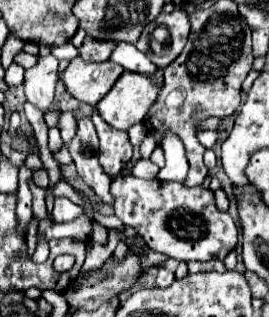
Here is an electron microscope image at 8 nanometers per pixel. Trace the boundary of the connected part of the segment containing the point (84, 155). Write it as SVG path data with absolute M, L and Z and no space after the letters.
M83 117L77 121L77 133L67 143L67 149L73 157L73 163L77 165L79 177L95 191L95 195L101 201L111 205L111 193L109 193L111 177L107 177L103 169L99 169L99 161L97 161L99 139L91 117Z

